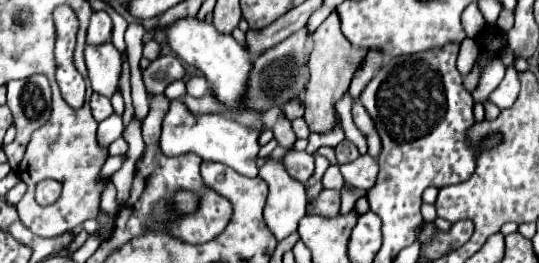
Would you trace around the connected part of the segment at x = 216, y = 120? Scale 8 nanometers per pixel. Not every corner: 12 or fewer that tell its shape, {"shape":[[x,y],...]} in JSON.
{"shape":[[176,98],[162,124],[166,156],[196,154],[258,176],[258,132]]}

